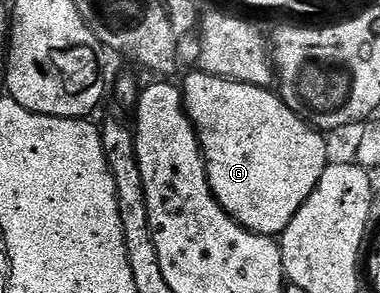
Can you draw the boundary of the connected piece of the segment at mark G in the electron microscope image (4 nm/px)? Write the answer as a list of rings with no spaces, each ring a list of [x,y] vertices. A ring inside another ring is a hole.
[[[194,71],[186,79],[185,85],[183,84],[185,111],[189,115],[189,120],[193,123],[193,128],[197,131],[197,138],[201,144],[201,154],[205,156],[207,179],[209,180],[211,191],[215,195],[215,199],[221,204],[223,211],[227,211],[227,215],[237,220],[247,231],[258,233],[264,237],[276,238],[287,227],[287,223],[291,223],[295,211],[299,211],[299,207],[303,207],[303,203],[309,198],[311,191],[319,183],[326,165],[330,164],[331,157],[329,157],[329,145],[325,142],[326,134],[314,129],[296,109],[290,107],[286,102],[285,106],[275,94],[269,92],[273,91],[259,85],[228,81],[222,77],[216,77],[210,73],[200,71]]]

